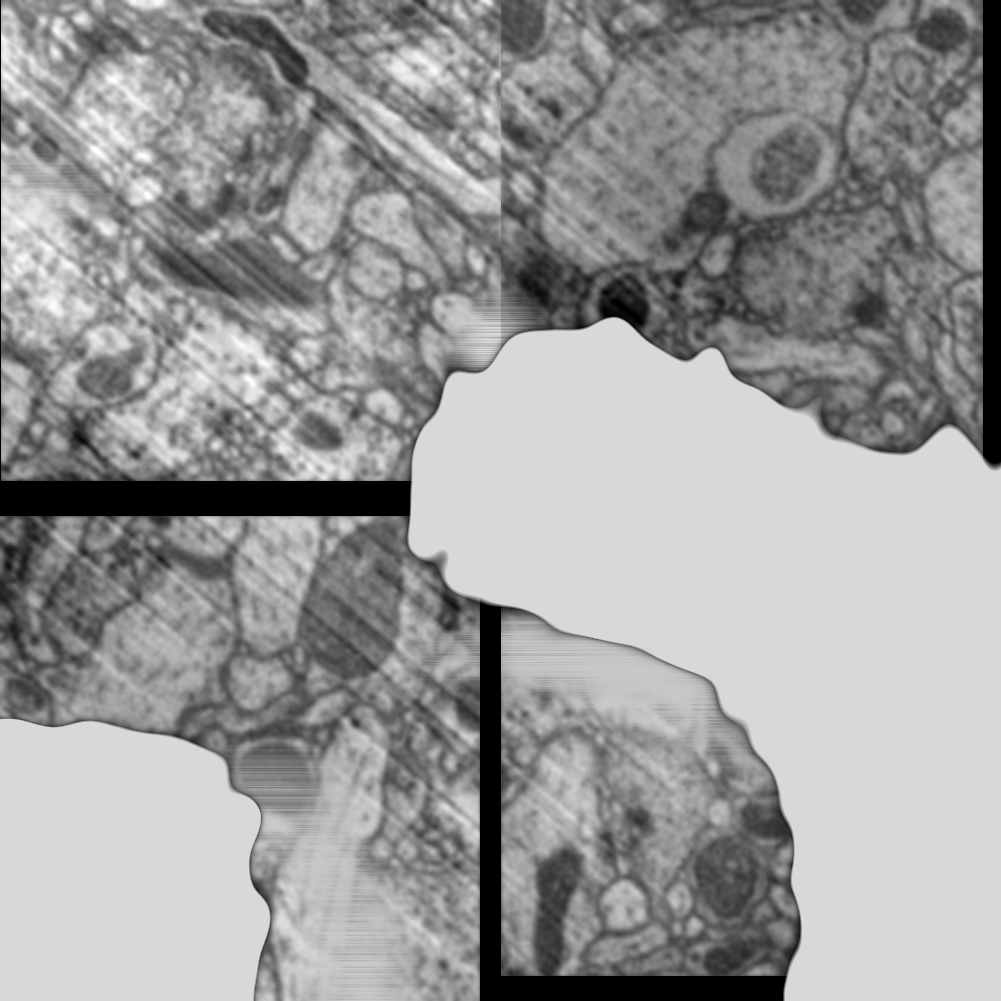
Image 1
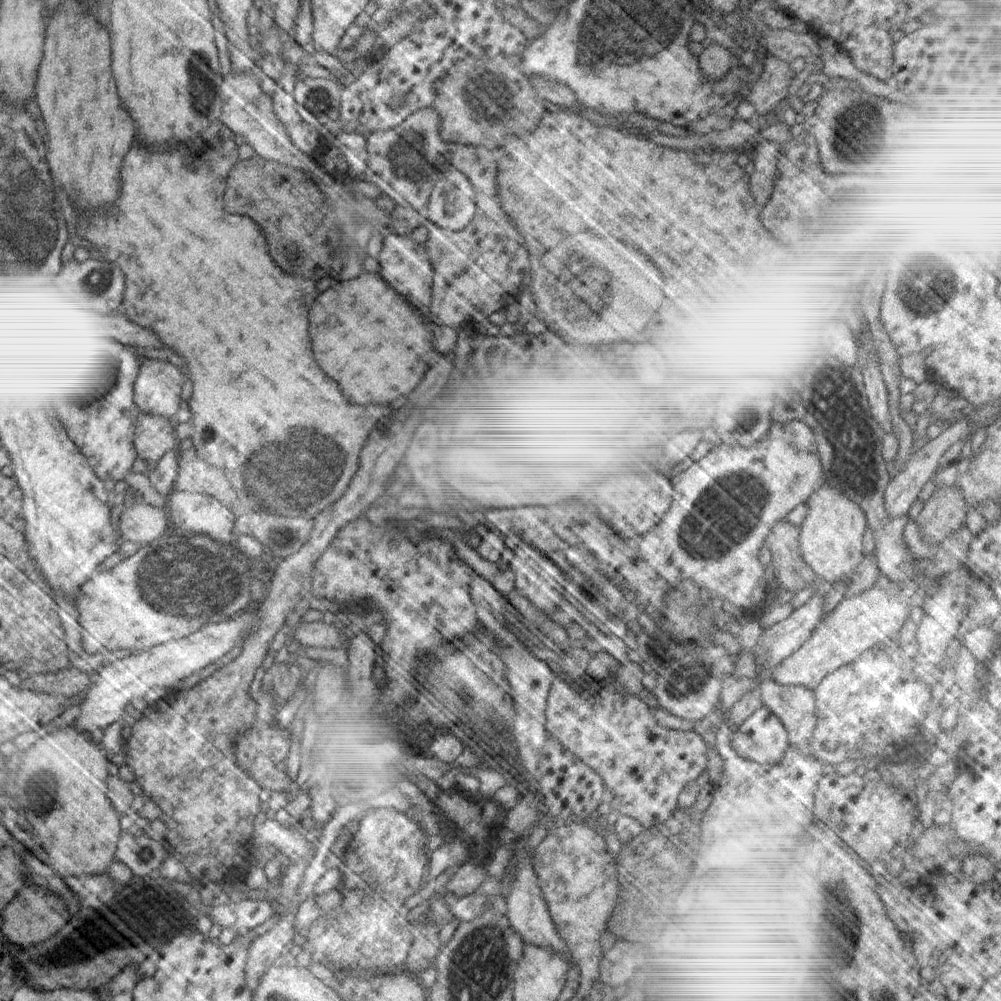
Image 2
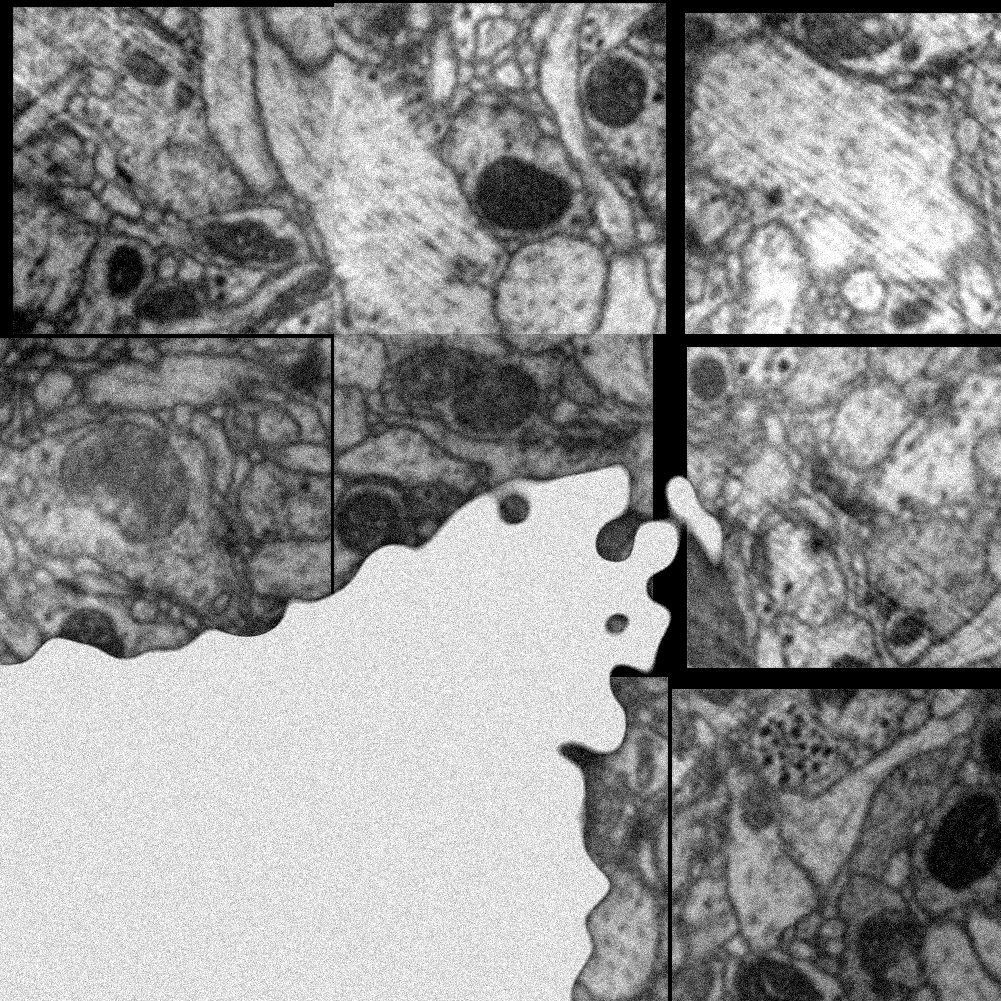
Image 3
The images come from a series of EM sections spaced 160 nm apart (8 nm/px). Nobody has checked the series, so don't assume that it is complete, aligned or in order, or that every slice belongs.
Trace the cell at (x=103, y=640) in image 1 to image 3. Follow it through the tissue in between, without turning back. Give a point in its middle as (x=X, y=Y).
(x=358, y=149)

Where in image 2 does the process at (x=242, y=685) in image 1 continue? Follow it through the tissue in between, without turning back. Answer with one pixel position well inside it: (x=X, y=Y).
(x=98, y=287)

